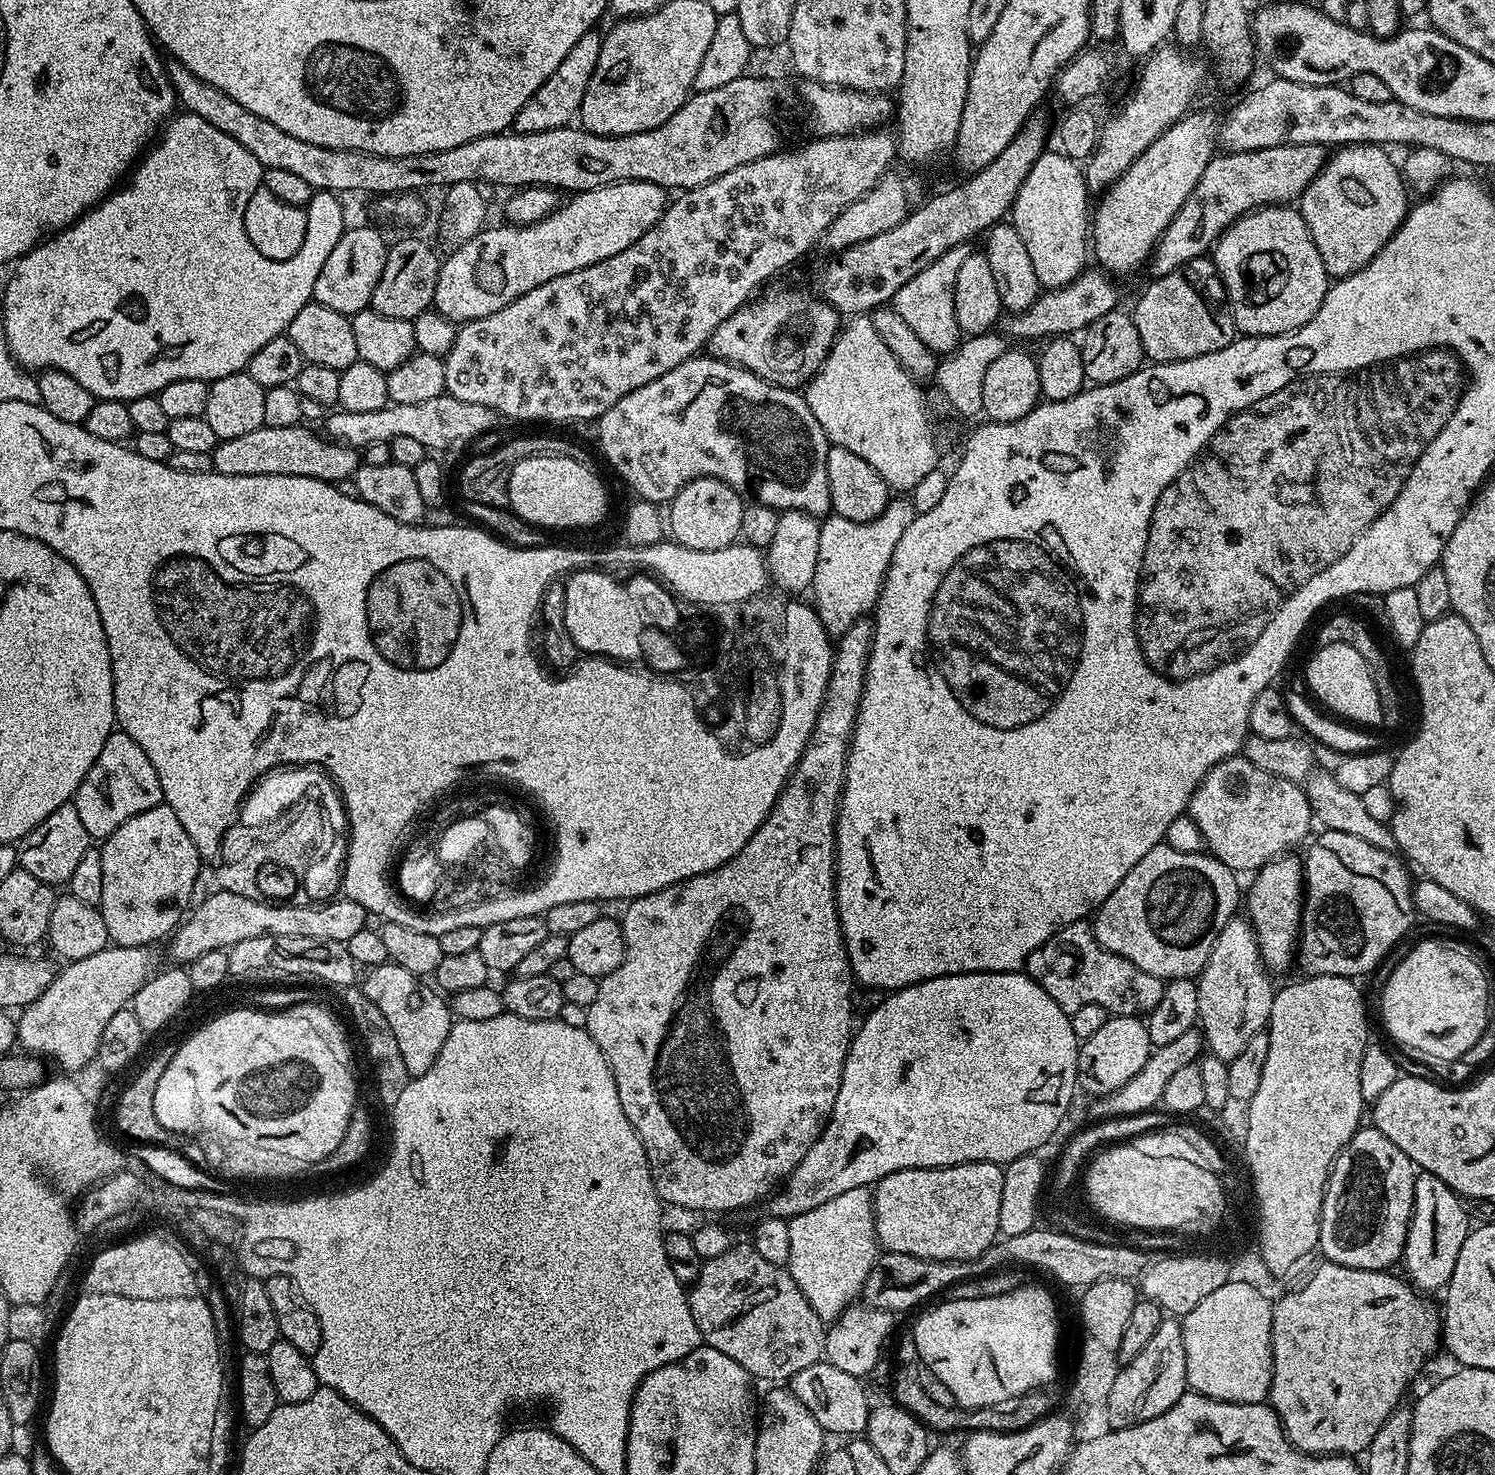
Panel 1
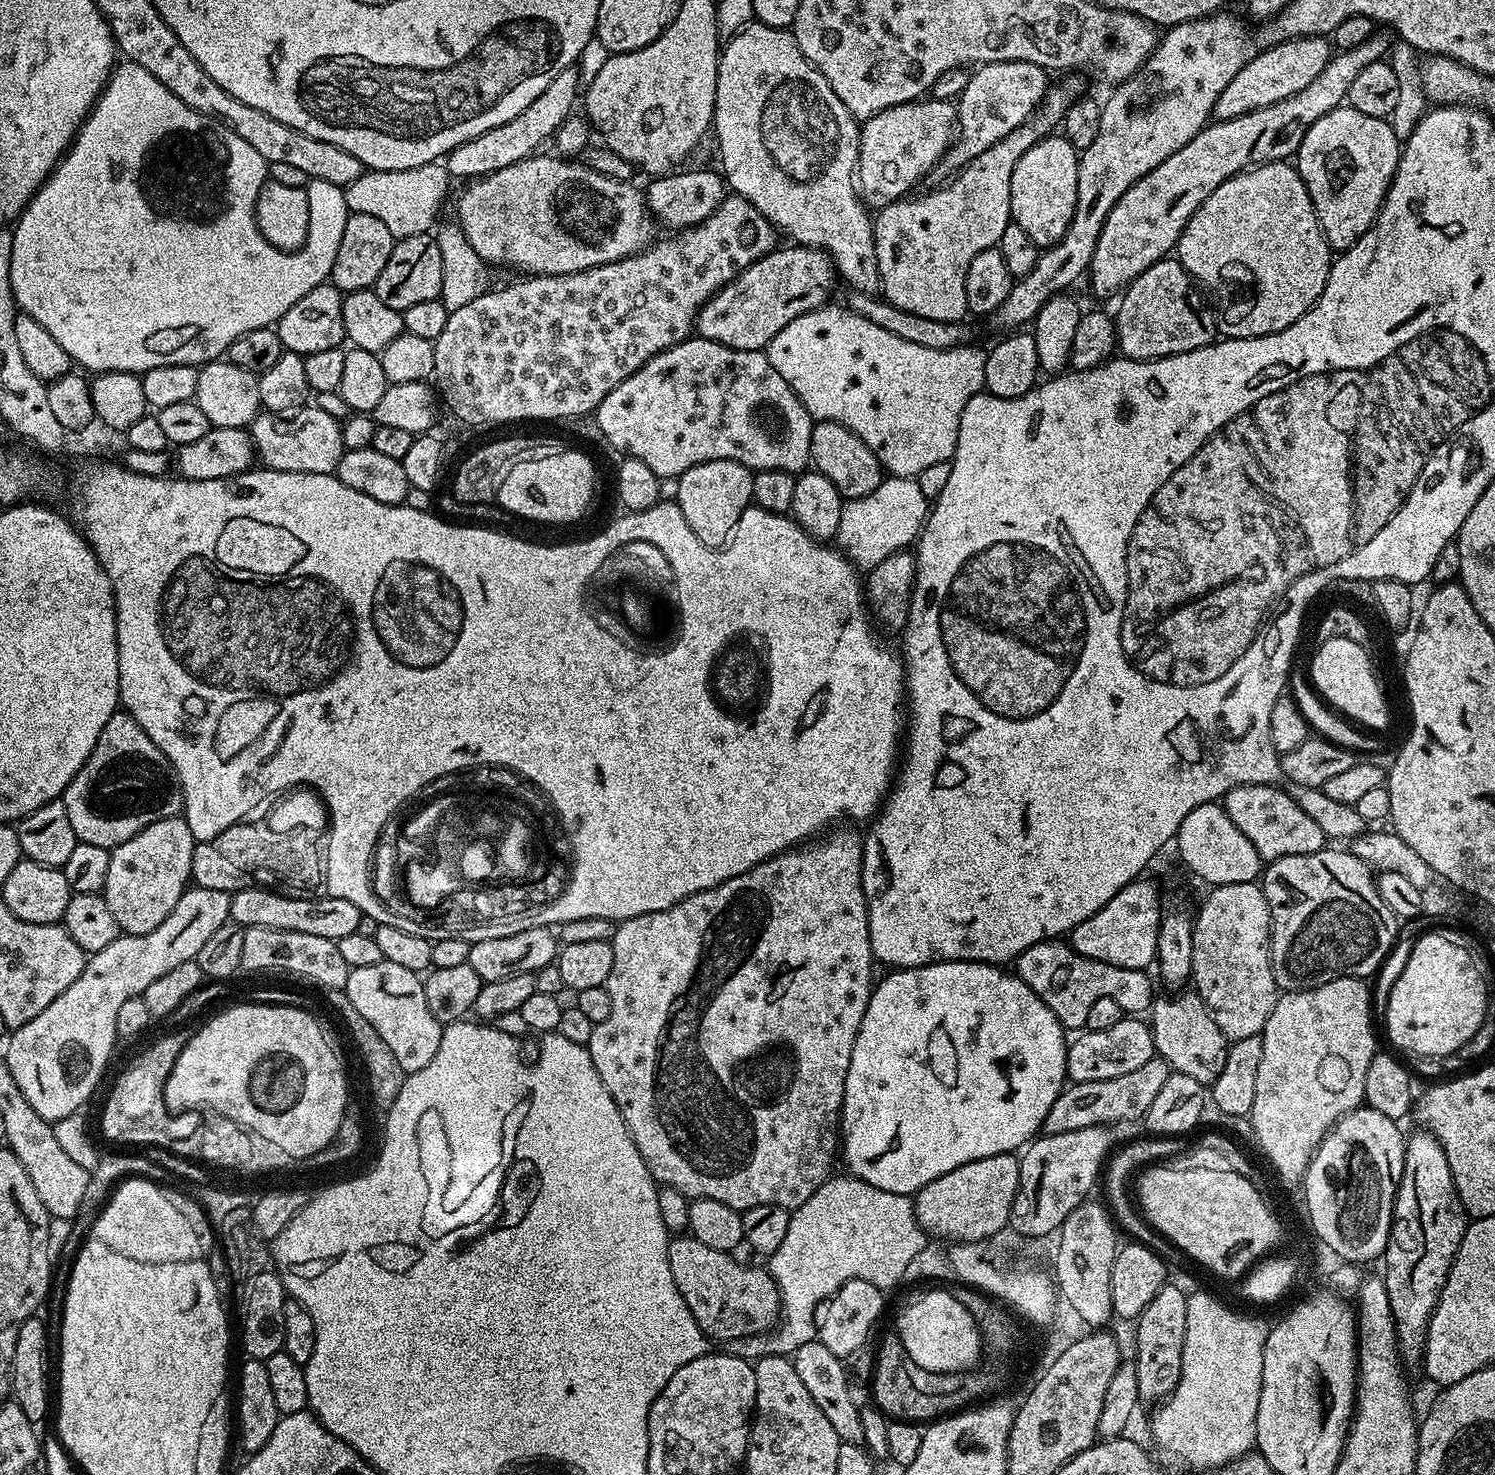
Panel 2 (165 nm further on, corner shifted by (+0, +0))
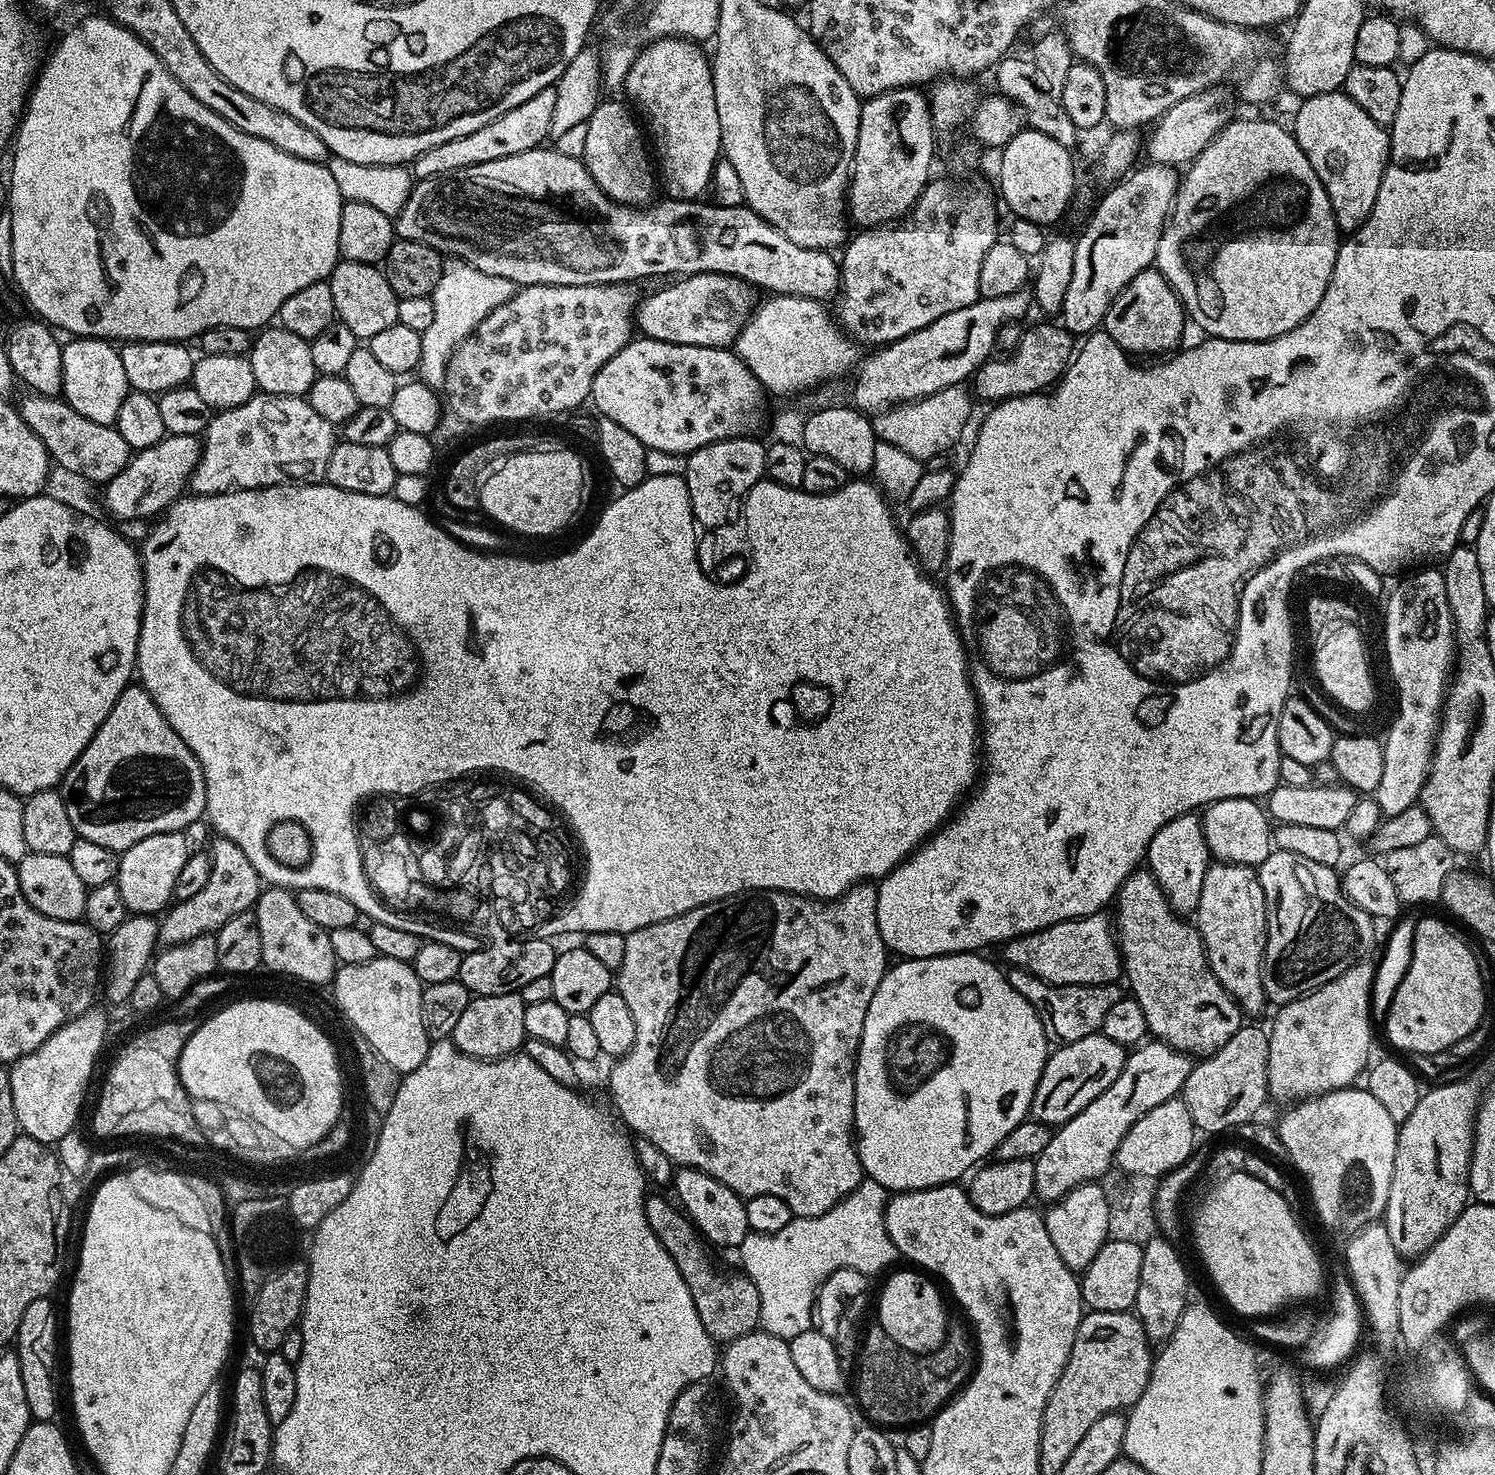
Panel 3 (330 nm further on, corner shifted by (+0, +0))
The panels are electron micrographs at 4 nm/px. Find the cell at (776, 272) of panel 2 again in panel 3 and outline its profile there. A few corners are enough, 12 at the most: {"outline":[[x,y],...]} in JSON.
{"outline":[[699,272],[639,301],[641,337],[728,348],[754,289]]}

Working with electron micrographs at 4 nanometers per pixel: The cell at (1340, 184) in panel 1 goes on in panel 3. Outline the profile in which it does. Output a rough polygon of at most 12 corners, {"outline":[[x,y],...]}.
{"outline":[[1343,90],[1294,127],[1341,233],[1374,210],[1389,133]]}

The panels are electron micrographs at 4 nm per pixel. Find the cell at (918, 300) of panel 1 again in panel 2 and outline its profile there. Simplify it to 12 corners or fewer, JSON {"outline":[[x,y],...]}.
{"outline":[[1080,74],[949,184],[875,213],[883,299],[963,321],[966,270],[1013,223],[1018,158]]}

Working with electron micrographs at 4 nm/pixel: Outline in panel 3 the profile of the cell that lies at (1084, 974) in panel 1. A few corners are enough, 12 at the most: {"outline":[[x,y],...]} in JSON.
{"outline":[[1009,967],[1057,1045],[1100,1032],[1121,985],[1047,984]]}

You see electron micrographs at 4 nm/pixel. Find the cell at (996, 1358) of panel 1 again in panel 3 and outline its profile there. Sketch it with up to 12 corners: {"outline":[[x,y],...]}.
{"outline":[[923,1271],[896,1272],[876,1304],[878,1326],[927,1354],[950,1315]]}

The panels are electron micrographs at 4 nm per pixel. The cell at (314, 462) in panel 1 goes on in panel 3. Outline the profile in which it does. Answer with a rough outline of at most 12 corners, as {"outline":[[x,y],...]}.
{"outline":[[165,435],[103,485],[120,520],[159,517],[189,487],[197,437]]}

